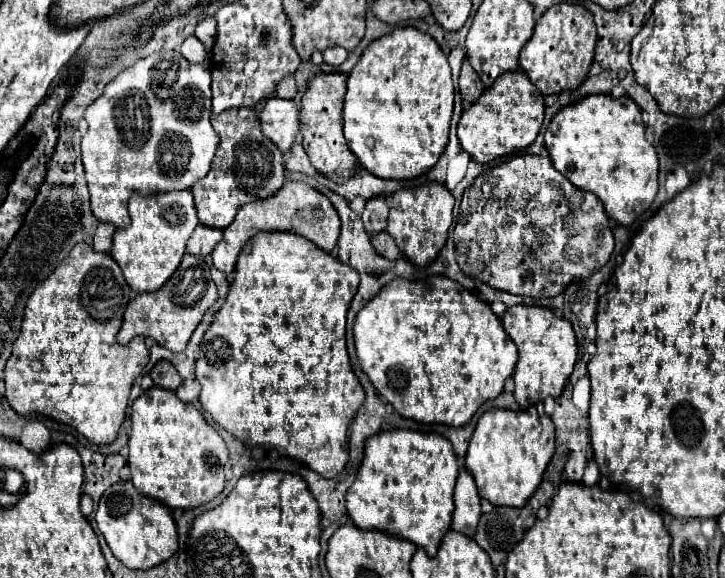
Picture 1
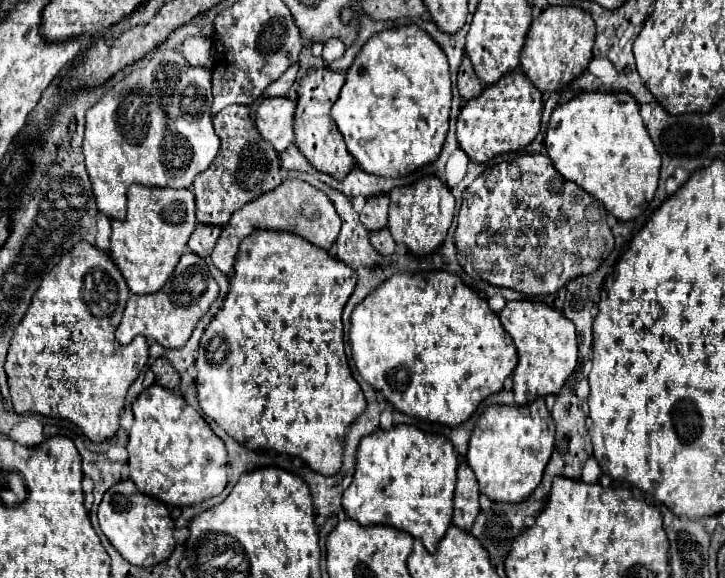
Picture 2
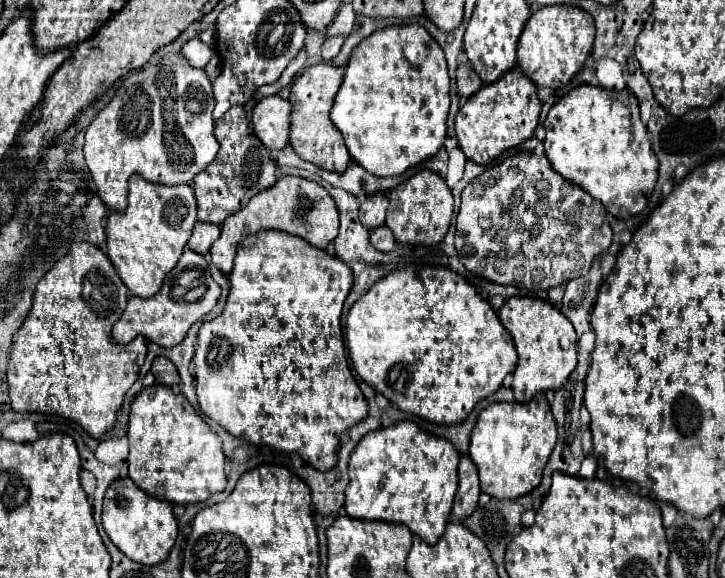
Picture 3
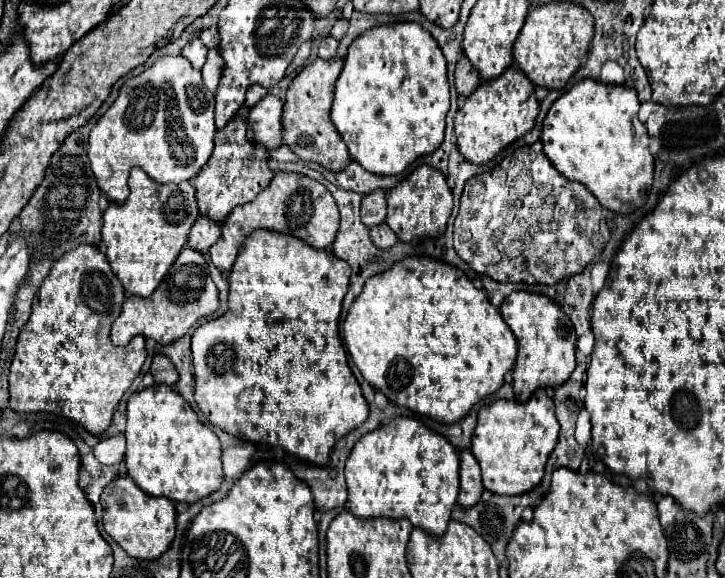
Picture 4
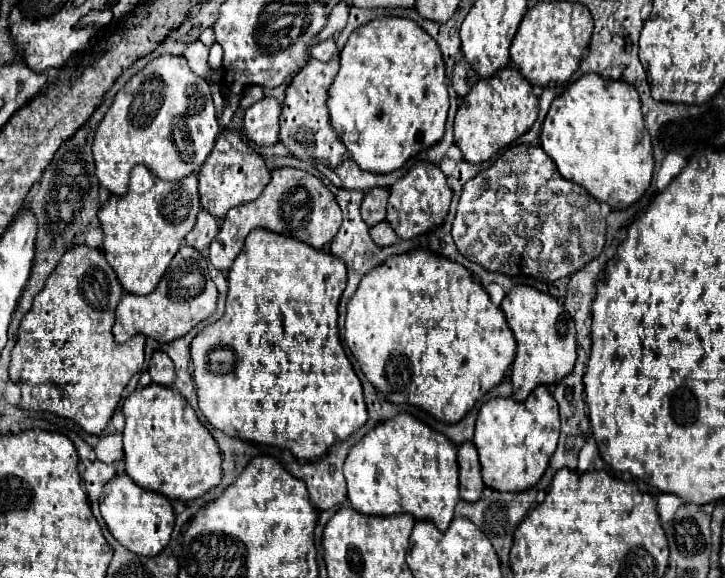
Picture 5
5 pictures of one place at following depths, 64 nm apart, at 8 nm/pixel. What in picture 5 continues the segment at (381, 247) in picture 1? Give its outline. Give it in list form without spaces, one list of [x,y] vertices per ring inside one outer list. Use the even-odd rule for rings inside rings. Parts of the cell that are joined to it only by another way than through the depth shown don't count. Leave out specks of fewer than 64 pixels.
[[[386,220],[380,222],[380,224],[376,224],[376,226],[372,226],[372,228],[370,228],[370,236],[372,236],[372,240],[374,240],[378,246],[390,246],[390,244],[394,244],[394,242],[398,240],[394,228],[392,228]]]

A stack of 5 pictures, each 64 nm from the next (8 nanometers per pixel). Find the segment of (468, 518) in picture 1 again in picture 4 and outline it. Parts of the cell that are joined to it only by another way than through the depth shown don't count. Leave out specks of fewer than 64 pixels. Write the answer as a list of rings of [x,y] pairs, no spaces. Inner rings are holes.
[[[462,450],[460,452],[460,496],[458,496],[458,504],[468,508],[480,500],[482,492],[484,492],[484,486],[482,486],[482,478],[480,478],[478,460],[474,458],[472,450]]]

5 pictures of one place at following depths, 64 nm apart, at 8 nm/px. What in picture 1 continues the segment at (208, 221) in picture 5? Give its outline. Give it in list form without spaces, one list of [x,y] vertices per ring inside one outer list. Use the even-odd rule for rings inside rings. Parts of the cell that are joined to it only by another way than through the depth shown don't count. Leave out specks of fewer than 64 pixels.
[[[200,224],[188,240],[188,252],[194,256],[208,256],[208,254],[212,254],[212,250],[220,242],[220,238],[222,238],[222,230]]]

